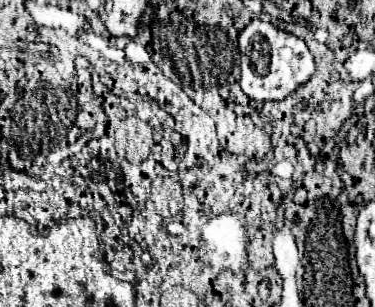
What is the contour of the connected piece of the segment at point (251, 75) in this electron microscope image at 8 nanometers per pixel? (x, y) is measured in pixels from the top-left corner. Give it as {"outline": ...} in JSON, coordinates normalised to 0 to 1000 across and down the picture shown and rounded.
{"outline":[[[672,62],[635,107],[635,147],[640,147],[640,179],[645,179],[640,283],[667,322],[752,329],[789,283],[816,270],[837,238],[837,192],[832,192],[832,173],[821,166],[821,147],[789,114],[752,101],[725,75]]]}

